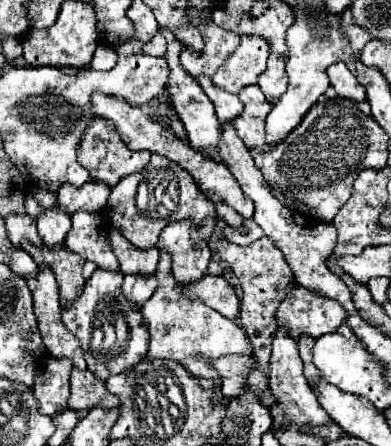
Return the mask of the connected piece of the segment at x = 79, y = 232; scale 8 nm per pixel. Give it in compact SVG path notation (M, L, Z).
M77 212L73 218L73 228L67 234L65 248L79 254L83 260L95 262L97 268L105 268L111 272L121 272L119 260L111 250L107 240L109 228L99 214Z

